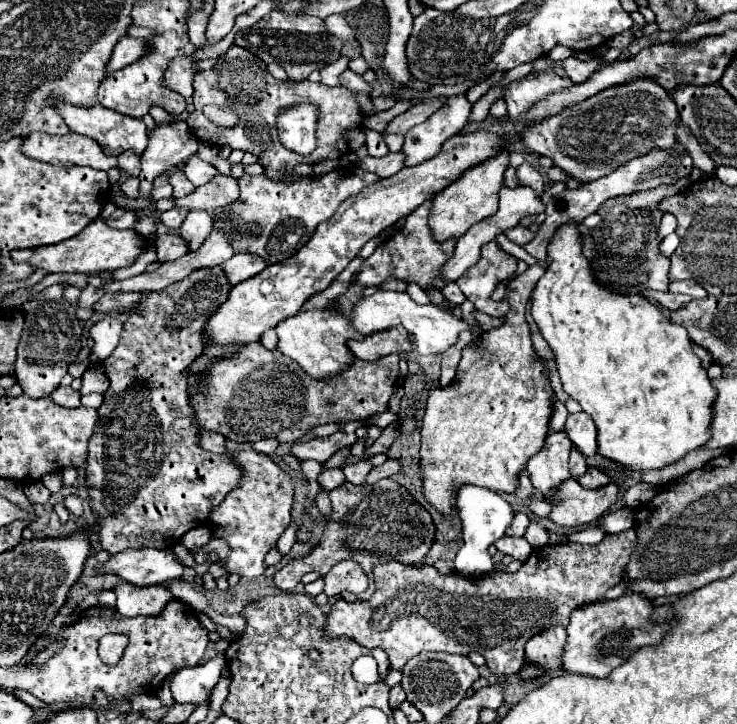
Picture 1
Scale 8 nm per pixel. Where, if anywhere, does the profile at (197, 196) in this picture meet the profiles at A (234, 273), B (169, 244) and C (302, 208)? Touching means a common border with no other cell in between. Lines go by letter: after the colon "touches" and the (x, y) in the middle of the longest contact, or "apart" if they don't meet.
A: apart
B: apart
C: touches (238, 195)

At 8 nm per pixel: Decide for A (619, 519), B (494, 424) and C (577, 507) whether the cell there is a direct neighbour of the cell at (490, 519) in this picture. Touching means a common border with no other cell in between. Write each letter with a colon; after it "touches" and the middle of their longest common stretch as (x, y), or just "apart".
A: apart
B: touches (475, 485)
C: apart

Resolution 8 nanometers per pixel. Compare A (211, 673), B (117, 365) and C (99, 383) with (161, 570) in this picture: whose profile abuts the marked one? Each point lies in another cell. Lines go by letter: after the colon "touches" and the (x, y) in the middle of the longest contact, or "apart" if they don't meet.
A: apart
B: touches (142, 548)
C: apart

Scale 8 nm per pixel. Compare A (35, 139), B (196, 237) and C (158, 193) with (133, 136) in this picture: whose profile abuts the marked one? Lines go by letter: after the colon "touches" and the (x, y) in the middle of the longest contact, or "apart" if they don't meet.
A: touches (94, 140)
B: apart
C: apart

